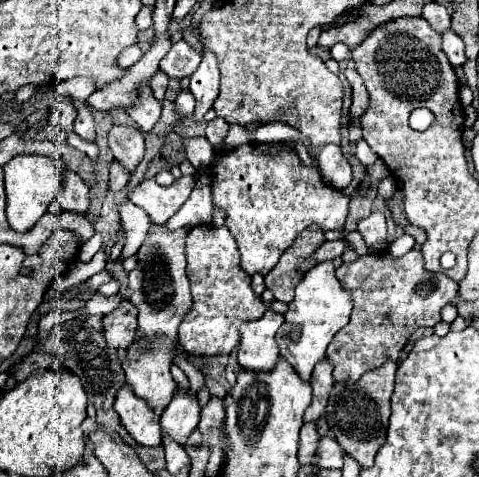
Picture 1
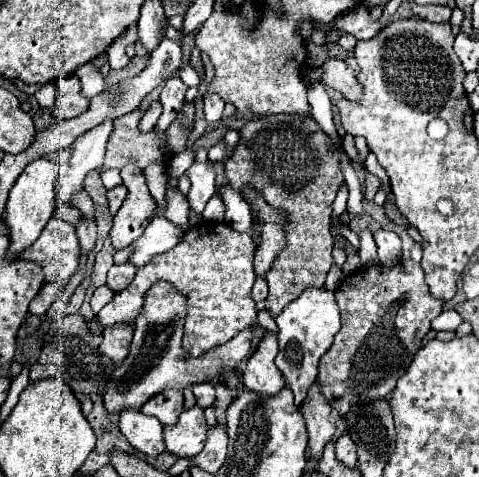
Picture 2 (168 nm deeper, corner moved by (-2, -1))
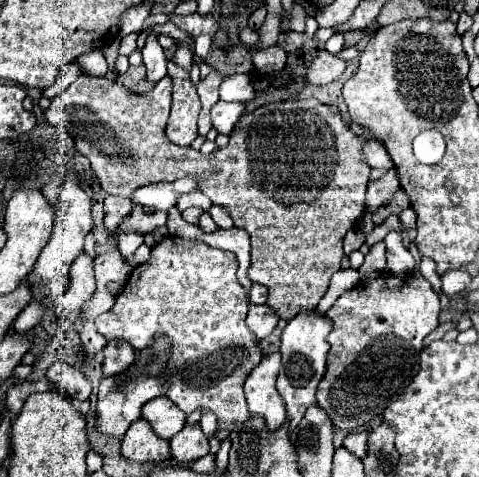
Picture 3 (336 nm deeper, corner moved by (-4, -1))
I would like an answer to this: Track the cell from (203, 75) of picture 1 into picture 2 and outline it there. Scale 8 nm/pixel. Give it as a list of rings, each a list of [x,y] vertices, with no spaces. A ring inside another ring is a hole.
[[[206,93],[204,95],[204,115],[206,115],[206,121],[208,123],[214,123],[220,119],[224,111],[224,101],[220,99],[220,95],[216,93]]]

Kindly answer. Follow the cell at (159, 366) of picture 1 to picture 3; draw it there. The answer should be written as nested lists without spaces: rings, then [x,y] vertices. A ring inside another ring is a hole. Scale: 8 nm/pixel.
[[[164,395],[150,399],[150,403],[142,407],[142,419],[148,421],[152,431],[162,439],[172,439],[172,435],[186,425],[186,415]]]

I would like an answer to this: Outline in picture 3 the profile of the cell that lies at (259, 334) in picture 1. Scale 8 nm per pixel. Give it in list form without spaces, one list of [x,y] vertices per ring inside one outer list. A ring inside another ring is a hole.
[[[270,353],[250,373],[244,383],[248,411],[266,421],[266,429],[274,433],[286,421],[286,407],[276,391],[276,377],[280,371],[280,353]]]

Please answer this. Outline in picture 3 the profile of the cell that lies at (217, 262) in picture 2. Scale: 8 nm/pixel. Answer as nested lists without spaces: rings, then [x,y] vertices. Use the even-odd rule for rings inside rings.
[[[170,235],[152,249],[148,263],[134,267],[122,293],[116,295],[114,307],[108,313],[96,317],[96,329],[106,337],[106,341],[122,339],[136,351],[148,349],[156,337],[166,335],[170,339],[170,355],[164,397],[172,399],[186,415],[196,409],[212,411],[218,419],[218,425],[226,431],[234,431],[250,417],[242,385],[250,371],[264,359],[256,335],[246,325],[248,299],[236,279],[236,271],[238,259],[232,251],[214,249],[202,241]]]

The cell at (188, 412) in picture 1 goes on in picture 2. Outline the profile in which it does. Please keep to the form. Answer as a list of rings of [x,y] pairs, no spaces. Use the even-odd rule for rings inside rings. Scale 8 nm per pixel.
[[[194,405],[180,413],[176,427],[164,429],[166,449],[178,457],[194,457],[202,451],[206,441],[206,419],[202,407]]]

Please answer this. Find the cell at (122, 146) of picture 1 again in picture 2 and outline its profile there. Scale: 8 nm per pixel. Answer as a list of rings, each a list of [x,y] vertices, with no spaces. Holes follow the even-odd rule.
[[[128,161],[128,165],[122,169],[122,181],[128,187],[128,197],[120,211],[114,215],[114,227],[110,231],[110,239],[116,249],[124,249],[136,241],[156,211],[156,203],[150,197],[146,179],[142,171],[136,171],[134,161]]]

